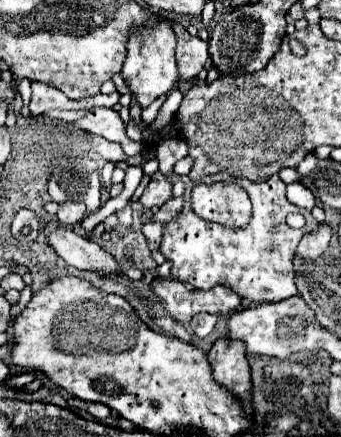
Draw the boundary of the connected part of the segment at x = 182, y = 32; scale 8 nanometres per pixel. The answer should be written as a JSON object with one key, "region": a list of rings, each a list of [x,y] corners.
{"region":[[[173,24],[173,30],[177,36],[175,56],[179,66],[179,82],[187,82],[187,80],[193,80],[201,72],[201,68],[207,64],[209,46],[201,38],[189,36],[189,32],[179,24]]]}

